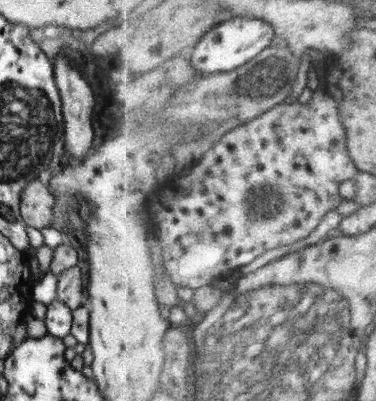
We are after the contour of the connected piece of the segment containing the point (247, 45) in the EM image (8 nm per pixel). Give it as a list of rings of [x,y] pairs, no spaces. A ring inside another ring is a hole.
[[[237,17],[229,20],[229,22],[223,22],[221,26],[213,28],[211,32],[203,34],[190,58],[193,60],[193,68],[199,70],[200,75],[203,75],[201,72],[211,72],[213,74],[213,72],[235,71],[255,59],[267,47],[276,43],[275,38],[276,29],[267,20]]]

